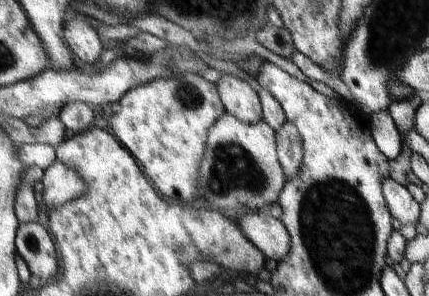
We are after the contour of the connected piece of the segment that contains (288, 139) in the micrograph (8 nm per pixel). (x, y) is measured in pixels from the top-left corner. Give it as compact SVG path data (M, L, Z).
M283 123L276 132L276 153L284 179L290 181L299 173L302 163L302 140L293 123Z

